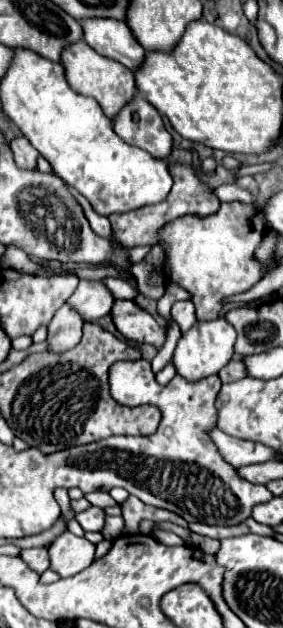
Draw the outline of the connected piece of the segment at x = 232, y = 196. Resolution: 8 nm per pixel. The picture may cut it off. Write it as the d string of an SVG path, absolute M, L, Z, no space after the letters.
M224 184L224 186L218 186L212 190L214 196L218 196L221 202L233 202L240 201L245 204L258 204L259 199L248 192L248 190L242 190L238 188L236 184Z

